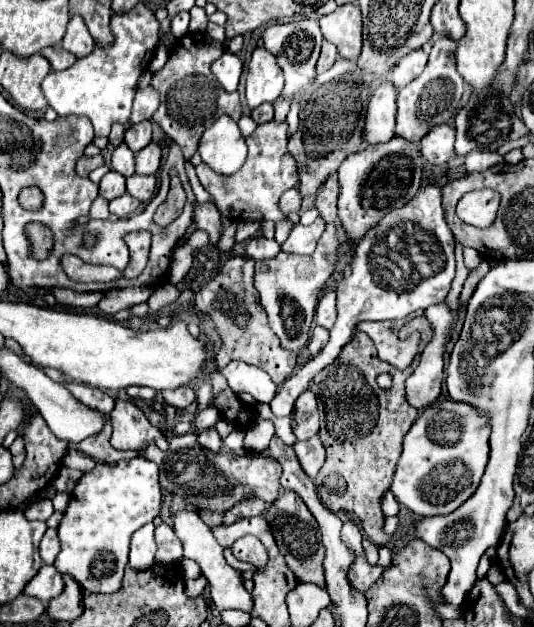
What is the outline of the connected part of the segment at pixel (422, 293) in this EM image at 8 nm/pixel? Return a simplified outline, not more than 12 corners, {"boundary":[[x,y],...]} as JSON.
{"boundary":[[438,186],[362,240],[336,286],[330,342],[270,402],[290,416],[366,320],[440,304],[454,236]]}

